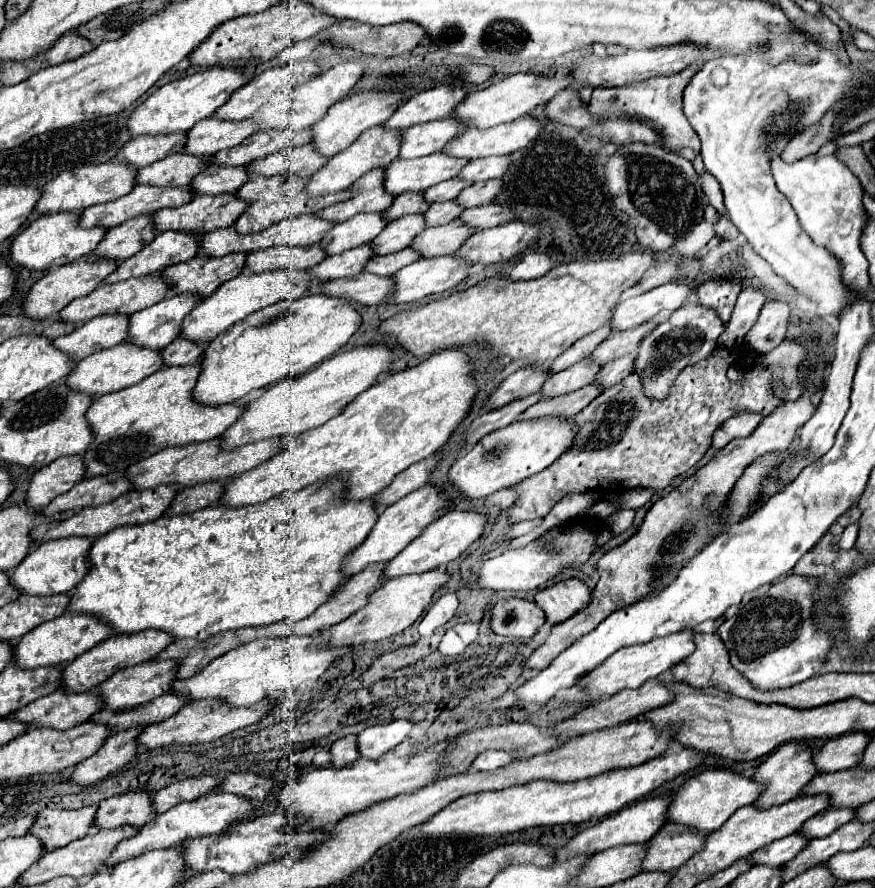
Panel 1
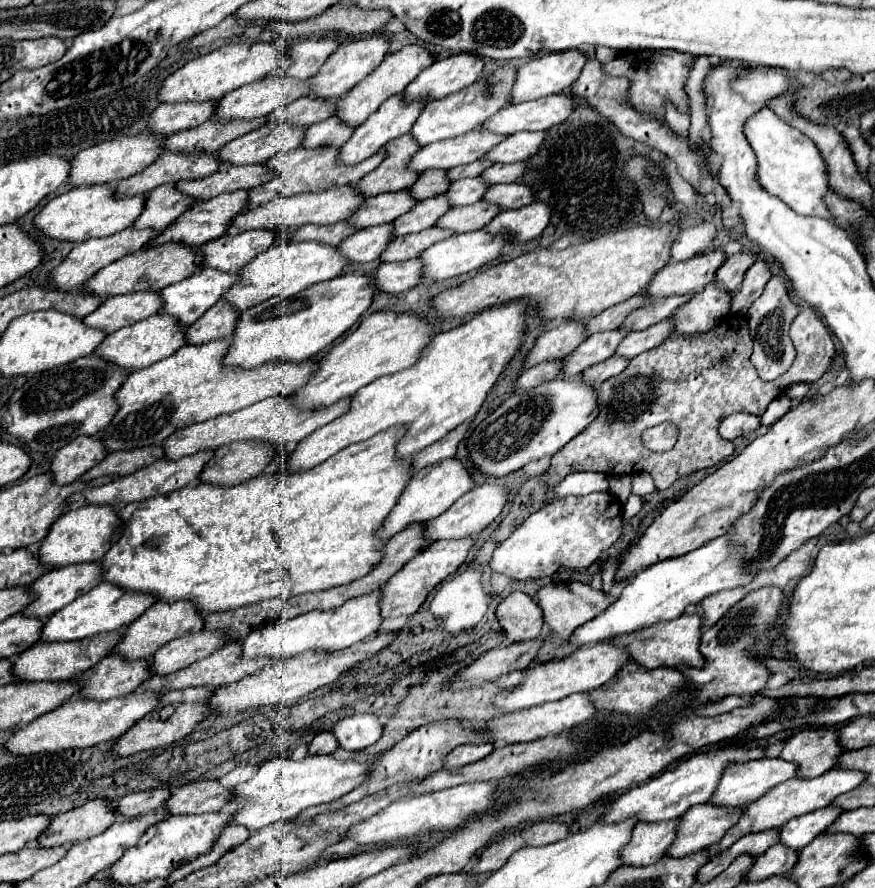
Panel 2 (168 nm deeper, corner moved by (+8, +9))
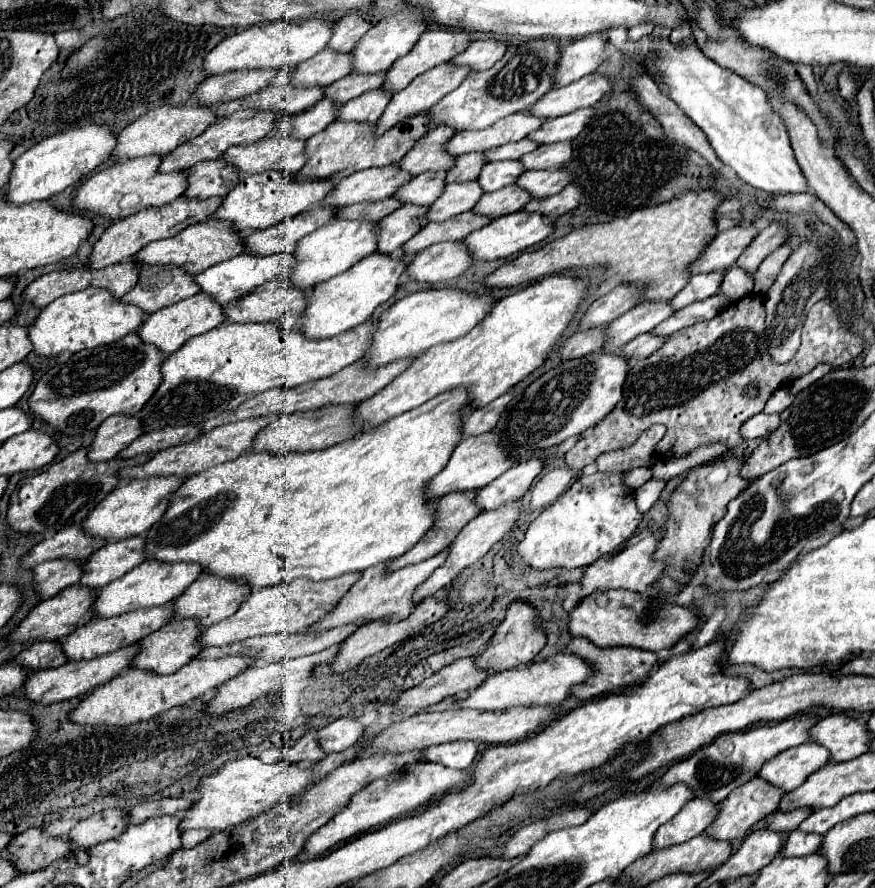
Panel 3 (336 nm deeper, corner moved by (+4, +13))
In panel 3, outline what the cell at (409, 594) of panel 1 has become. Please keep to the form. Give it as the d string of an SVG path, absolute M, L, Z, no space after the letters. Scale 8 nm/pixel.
M512 502L512 504L506 504L504 508L496 508L496 510L492 510L492 512L480 512L474 520L470 520L470 522L456 534L456 538L450 542L446 562L444 562L440 568L436 568L436 570L430 574L430 578L420 584L420 588L414 590L414 602L420 604L424 598L428 598L428 596L432 596L434 592L438 592L440 588L448 586L464 568L476 564L476 562L512 528L512 524L516 522L518 514L520 514L520 502Z

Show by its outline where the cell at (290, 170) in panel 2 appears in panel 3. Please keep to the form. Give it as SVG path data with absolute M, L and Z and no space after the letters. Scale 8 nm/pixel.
M412 116L412 120L404 120L404 124L398 124L396 128L392 128L392 132L386 132L380 140L372 140L372 128L374 124L356 124L356 122L332 122L328 124L322 132L310 136L306 140L306 164L302 166L302 170L296 174L296 178L300 180L326 180L330 176L342 176L354 170L360 170L360 162L362 168L380 168L380 166L388 166L392 164L392 160L400 160L400 156L404 156L404 152L408 152L408 148L412 148L412 144L424 136L424 132L428 132L428 124L424 124L424 116Z

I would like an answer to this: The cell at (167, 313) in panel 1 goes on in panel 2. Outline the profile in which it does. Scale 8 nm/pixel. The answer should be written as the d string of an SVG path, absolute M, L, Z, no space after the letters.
M202 268L200 272L166 286L160 294L164 298L164 314L176 316L180 324L194 324L208 308L224 298L228 288L240 282L240 274L212 272Z

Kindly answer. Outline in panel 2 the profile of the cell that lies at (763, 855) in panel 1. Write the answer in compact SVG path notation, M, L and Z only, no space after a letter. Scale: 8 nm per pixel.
M830 806L818 812L810 812L800 818L792 818L780 828L780 842L788 844L794 850L802 850L806 844L810 844L818 834L822 834L828 826L836 822L836 818L844 810L838 806Z

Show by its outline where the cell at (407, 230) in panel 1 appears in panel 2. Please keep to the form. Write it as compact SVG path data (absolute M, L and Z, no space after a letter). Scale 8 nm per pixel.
M444 194L428 200L420 200L410 212L394 220L394 236L406 236L406 234L422 232L426 228L436 226L436 220L444 216L450 208L452 206L448 204L448 198Z

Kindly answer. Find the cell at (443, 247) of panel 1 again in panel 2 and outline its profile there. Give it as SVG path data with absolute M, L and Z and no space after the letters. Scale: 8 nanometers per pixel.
M476 202L472 206L460 206L452 208L438 220L438 228L448 228L454 234L472 232L484 228L496 214L500 212L500 206L488 204L488 202Z

